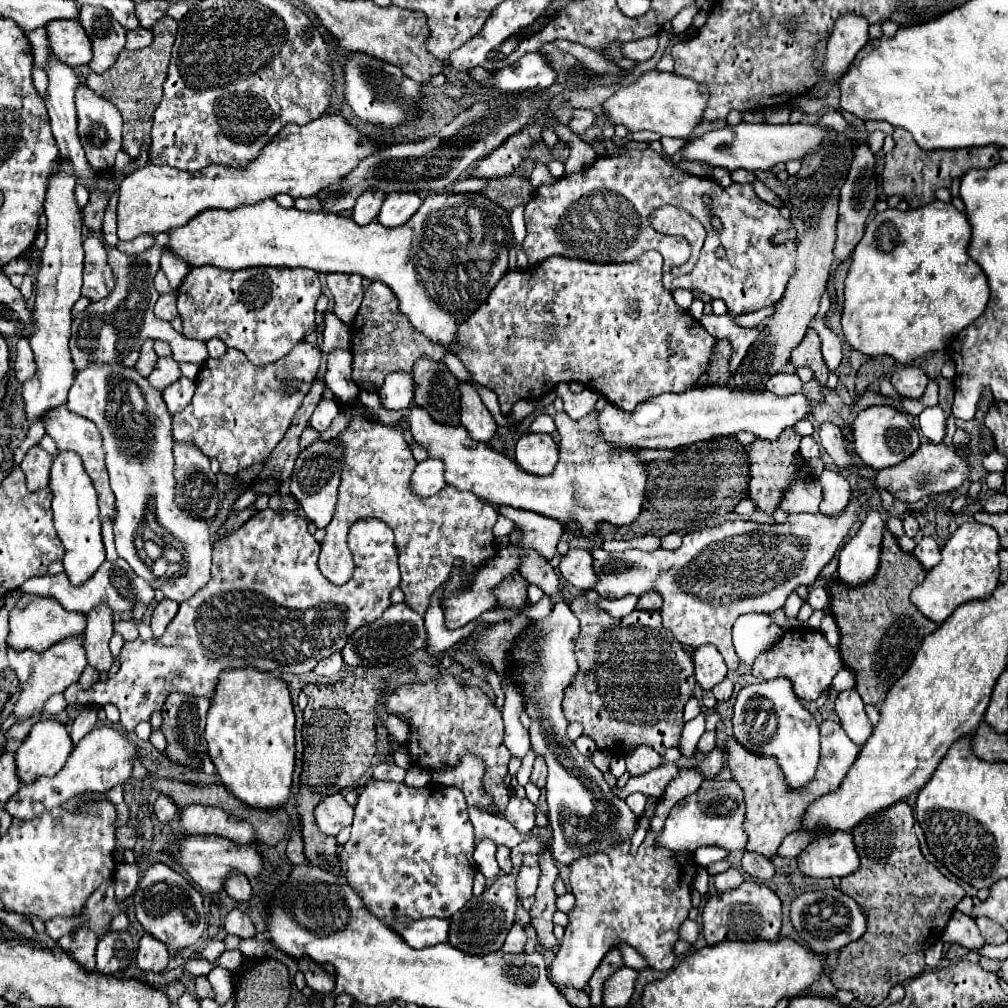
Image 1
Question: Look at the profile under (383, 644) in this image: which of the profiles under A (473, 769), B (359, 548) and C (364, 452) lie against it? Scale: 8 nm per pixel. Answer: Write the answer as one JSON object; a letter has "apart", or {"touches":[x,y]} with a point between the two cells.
{"A":"apart","B":{"touches":[364,626]},"C":{"touches":[413,609]}}

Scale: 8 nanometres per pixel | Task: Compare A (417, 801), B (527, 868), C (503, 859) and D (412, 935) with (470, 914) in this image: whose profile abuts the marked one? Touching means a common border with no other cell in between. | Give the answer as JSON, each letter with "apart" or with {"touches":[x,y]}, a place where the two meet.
{"A":{"touches":[462,907]},"B":{"touches":[518,872]},"C":{"touches":[511,863]},"D":{"touches":[448,930]}}

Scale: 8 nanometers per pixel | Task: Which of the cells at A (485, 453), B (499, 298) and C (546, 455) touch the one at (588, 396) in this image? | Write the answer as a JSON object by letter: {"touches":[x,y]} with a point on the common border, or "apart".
{"A":{"touches":[579,418]},"B":{"touches":[594,389]},"C":"apart"}

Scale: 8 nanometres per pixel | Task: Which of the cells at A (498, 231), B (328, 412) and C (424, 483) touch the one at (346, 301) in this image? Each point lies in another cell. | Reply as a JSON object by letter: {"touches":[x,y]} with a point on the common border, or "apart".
{"A":{"touches":[345,273]},"B":"apart","C":"apart"}

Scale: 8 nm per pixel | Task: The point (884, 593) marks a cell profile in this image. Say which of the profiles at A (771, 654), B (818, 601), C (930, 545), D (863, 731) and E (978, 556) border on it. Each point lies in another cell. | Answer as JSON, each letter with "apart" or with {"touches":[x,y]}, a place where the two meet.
{"A":{"touches":[841,657]},"B":{"touches":[829,600]},"C":{"touches":[919,561]},"D":{"touches":[860,696]},"E":{"touches":[916,606]}}

